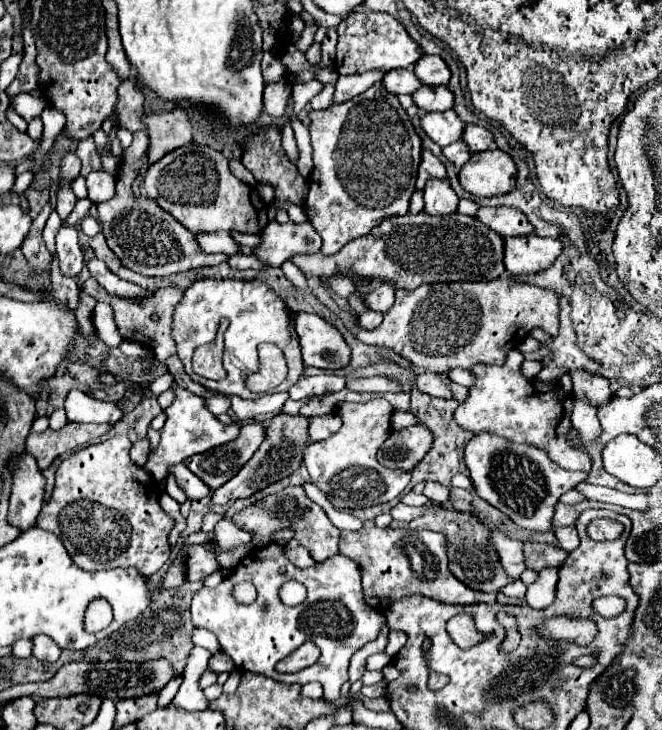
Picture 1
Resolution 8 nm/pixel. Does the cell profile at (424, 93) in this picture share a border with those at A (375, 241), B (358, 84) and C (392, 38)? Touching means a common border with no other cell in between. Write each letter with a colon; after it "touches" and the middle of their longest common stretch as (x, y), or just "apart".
A: apart
B: apart
C: apart

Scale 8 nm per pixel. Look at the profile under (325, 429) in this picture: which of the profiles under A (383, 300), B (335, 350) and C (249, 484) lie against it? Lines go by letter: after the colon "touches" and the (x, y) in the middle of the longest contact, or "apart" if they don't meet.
A: apart
B: apart
C: touches (306, 431)

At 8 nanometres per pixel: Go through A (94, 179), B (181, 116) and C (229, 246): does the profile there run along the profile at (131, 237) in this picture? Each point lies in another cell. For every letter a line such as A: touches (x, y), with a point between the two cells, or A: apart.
A: touches (114, 194)
B: touches (148, 146)
C: touches (208, 252)

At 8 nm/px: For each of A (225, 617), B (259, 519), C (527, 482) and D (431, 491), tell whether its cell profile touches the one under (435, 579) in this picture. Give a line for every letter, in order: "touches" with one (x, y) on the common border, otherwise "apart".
A: touches (361, 582)
B: touches (339, 542)
C: apart
D: apart

